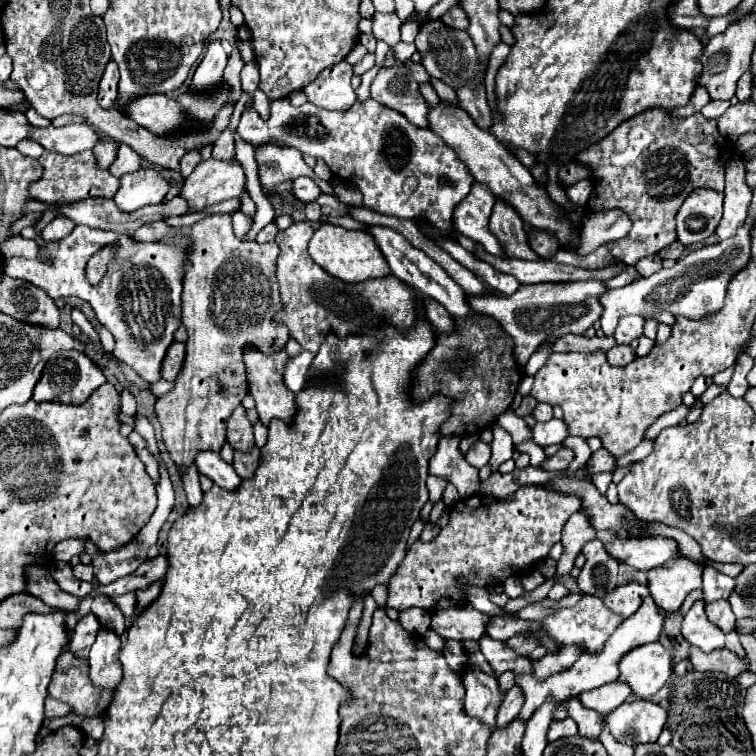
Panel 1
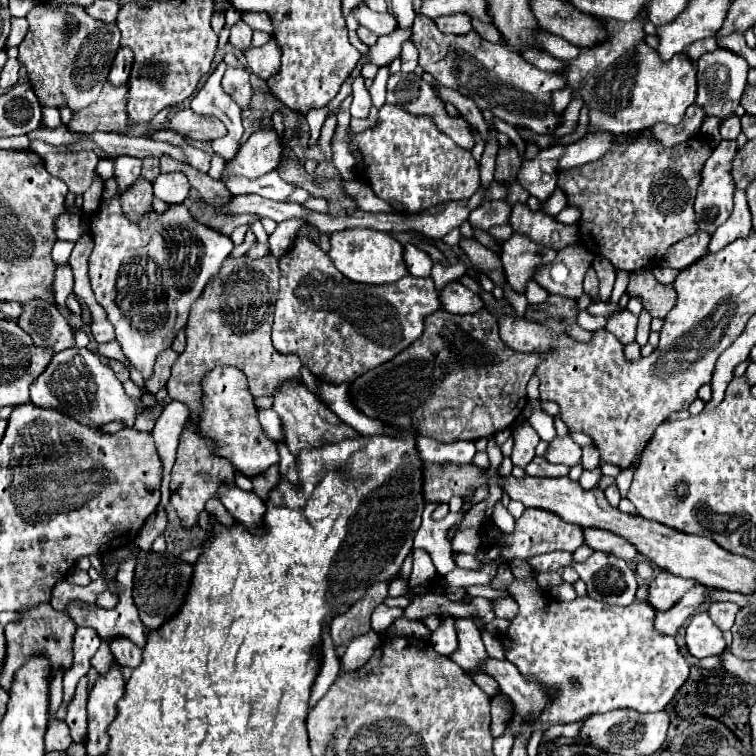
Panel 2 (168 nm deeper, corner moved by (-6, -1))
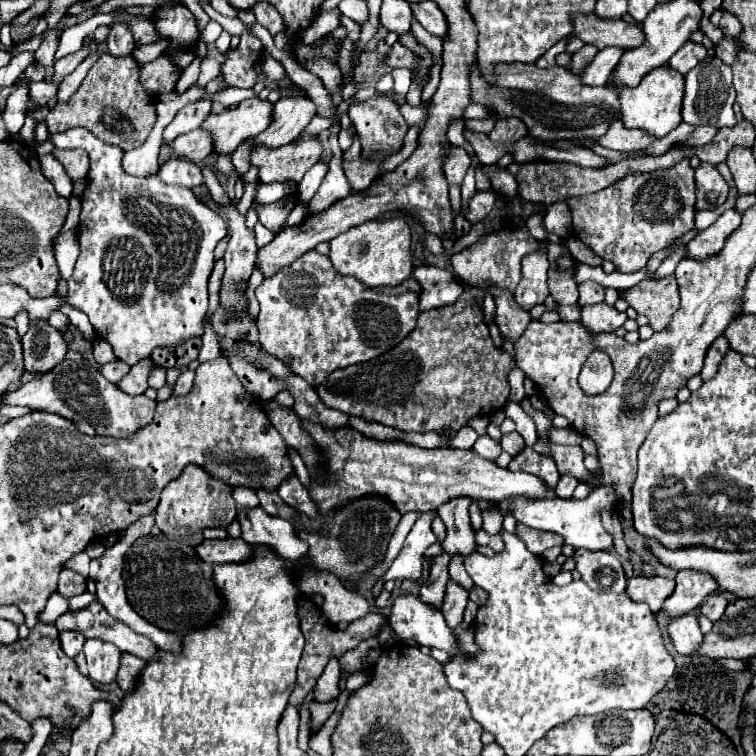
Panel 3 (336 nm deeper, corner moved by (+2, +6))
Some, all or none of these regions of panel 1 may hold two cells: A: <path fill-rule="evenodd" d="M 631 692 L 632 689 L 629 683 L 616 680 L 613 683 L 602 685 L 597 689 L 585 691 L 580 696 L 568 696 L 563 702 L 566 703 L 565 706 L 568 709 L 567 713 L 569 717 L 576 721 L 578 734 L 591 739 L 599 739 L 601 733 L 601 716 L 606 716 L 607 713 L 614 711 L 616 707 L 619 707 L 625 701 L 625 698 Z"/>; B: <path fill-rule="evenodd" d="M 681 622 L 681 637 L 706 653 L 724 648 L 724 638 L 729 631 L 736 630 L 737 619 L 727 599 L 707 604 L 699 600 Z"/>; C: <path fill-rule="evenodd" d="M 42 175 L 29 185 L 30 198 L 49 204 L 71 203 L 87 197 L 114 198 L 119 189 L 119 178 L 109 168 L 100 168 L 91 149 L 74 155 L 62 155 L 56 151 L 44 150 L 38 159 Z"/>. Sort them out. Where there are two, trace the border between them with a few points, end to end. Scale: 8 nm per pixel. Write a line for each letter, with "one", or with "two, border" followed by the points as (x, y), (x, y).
A: two, border (579, 696), (579, 700), (586, 707), (592, 708), (600, 716)
B: two, border (705, 604), (704, 609), (707, 618), (725, 633)
C: one

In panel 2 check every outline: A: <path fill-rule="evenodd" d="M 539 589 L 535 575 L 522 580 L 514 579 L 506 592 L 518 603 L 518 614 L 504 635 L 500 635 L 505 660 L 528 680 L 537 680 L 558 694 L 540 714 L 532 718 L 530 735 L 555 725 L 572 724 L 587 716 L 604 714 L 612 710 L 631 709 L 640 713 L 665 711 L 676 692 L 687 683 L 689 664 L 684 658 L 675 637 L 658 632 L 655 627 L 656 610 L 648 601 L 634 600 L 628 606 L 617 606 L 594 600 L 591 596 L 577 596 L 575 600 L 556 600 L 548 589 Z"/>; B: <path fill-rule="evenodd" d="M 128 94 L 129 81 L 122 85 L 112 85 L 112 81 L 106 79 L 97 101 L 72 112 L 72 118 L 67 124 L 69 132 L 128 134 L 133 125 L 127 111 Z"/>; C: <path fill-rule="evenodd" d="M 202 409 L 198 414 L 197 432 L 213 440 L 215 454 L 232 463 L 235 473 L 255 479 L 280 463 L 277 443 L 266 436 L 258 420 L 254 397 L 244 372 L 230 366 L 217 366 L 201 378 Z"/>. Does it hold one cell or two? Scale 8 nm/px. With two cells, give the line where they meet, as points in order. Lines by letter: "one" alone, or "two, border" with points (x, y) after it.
A: one
B: one
C: one

